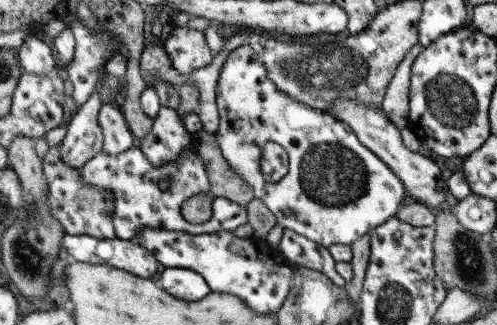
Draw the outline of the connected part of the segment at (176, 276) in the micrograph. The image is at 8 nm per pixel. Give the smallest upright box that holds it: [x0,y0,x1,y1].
[158,268,211,300]

